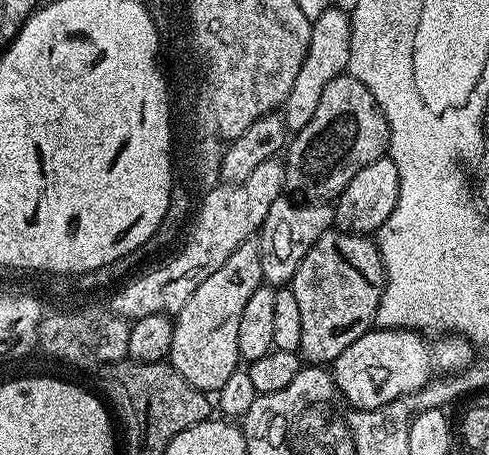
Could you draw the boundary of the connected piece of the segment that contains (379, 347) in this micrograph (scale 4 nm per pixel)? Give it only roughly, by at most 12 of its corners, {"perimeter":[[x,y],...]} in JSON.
{"perimeter":[[370,329],[331,364],[370,411],[434,378],[424,334]]}

